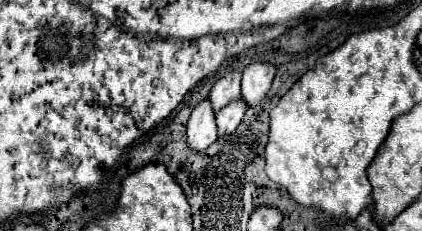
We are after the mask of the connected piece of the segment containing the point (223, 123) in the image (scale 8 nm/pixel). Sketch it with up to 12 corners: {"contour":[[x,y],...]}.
{"contour":[[233,101],[217,113],[219,137],[231,135],[247,105]]}

